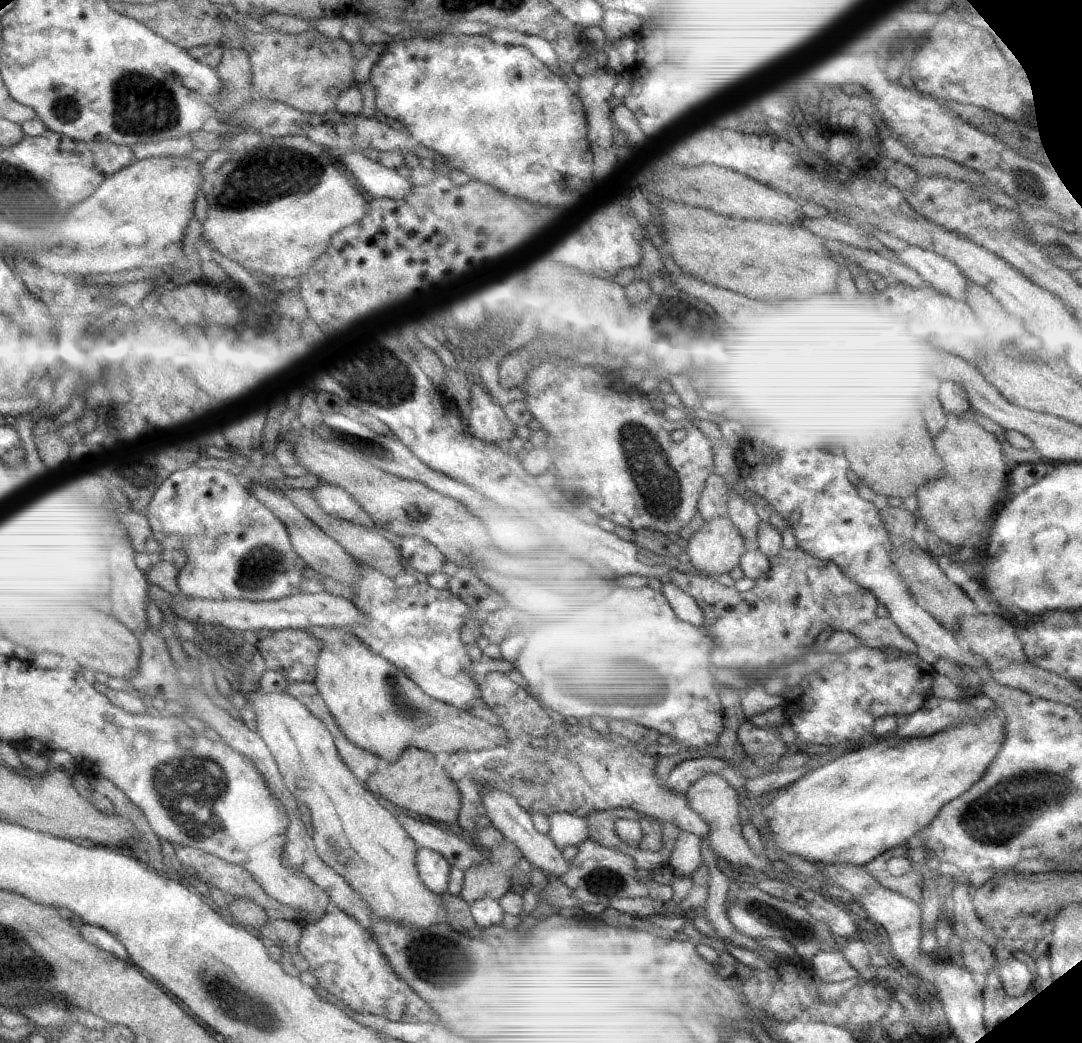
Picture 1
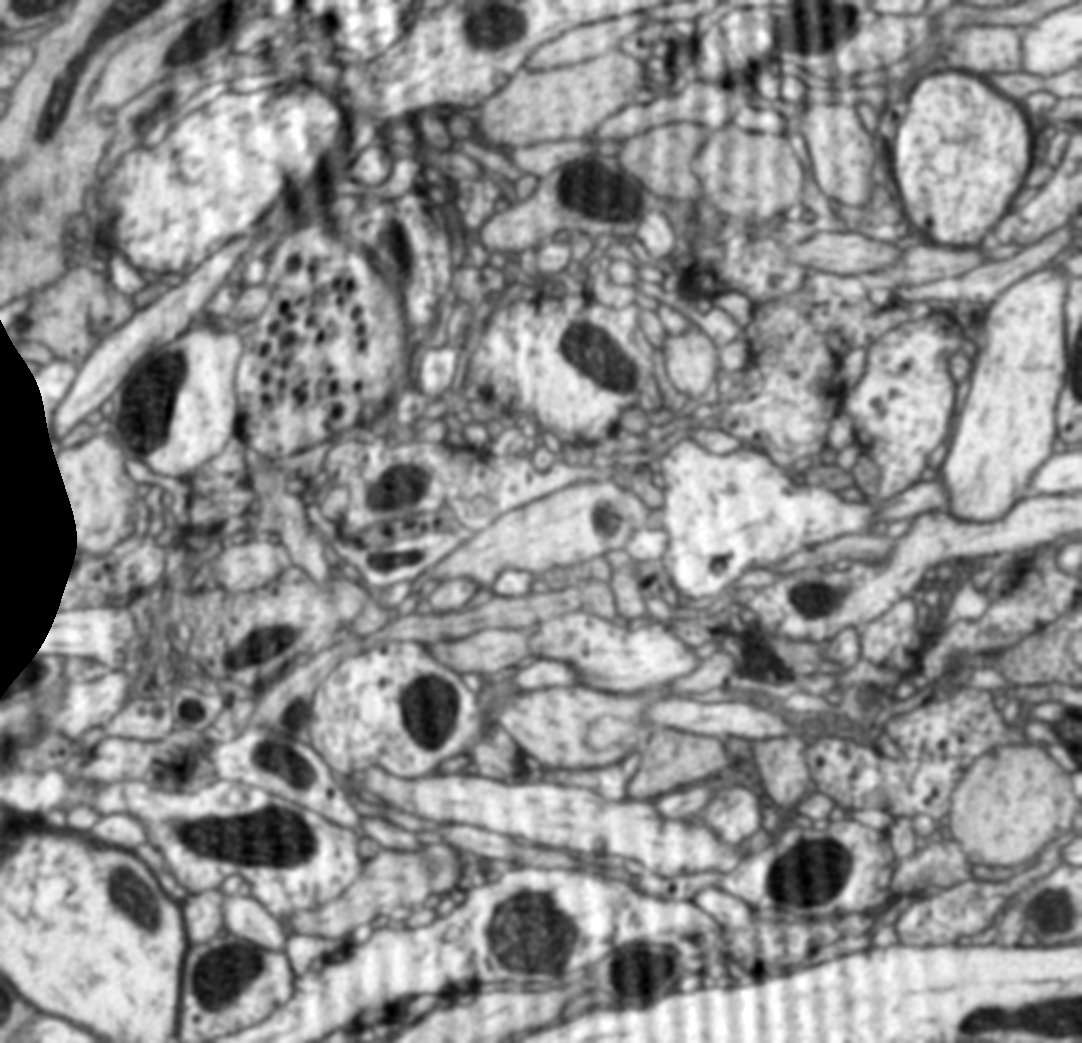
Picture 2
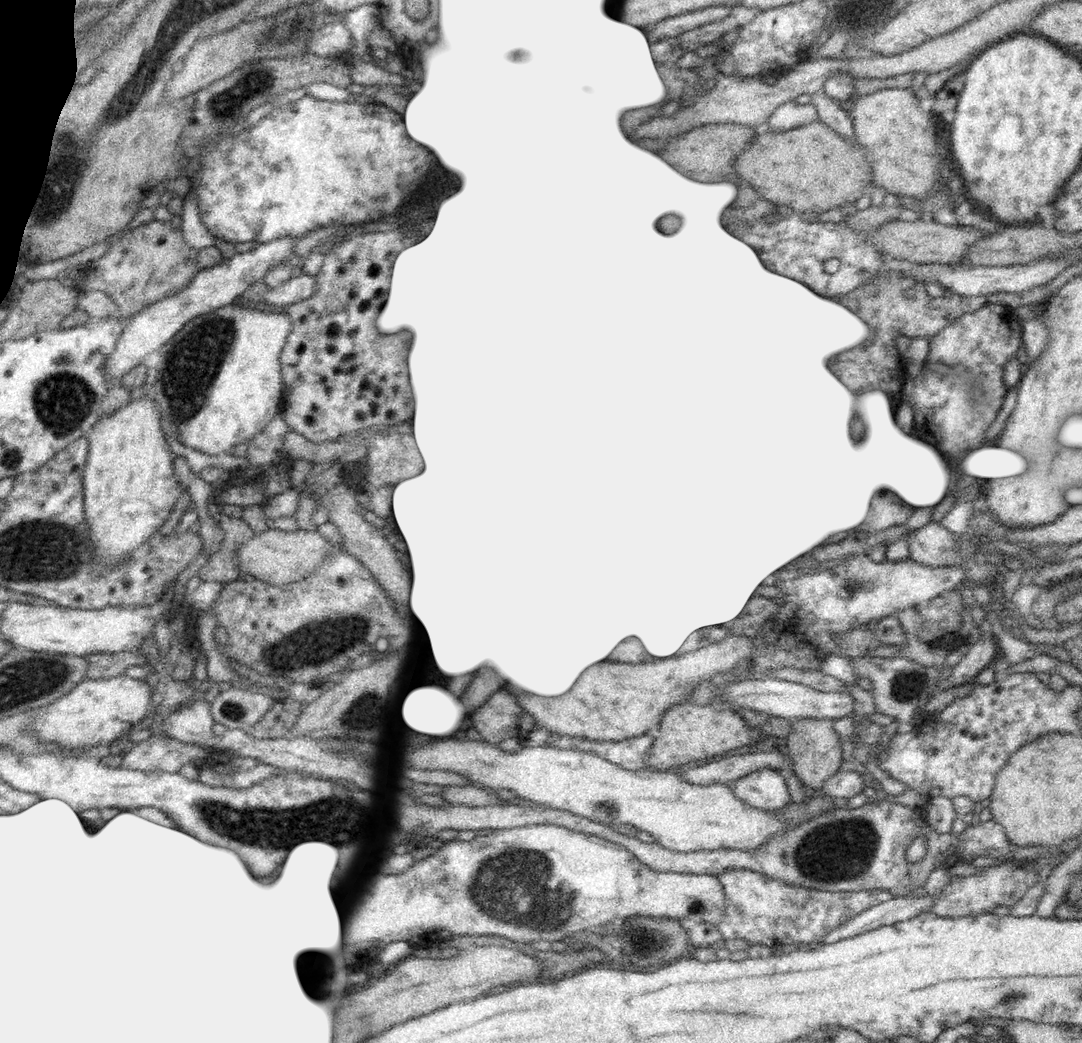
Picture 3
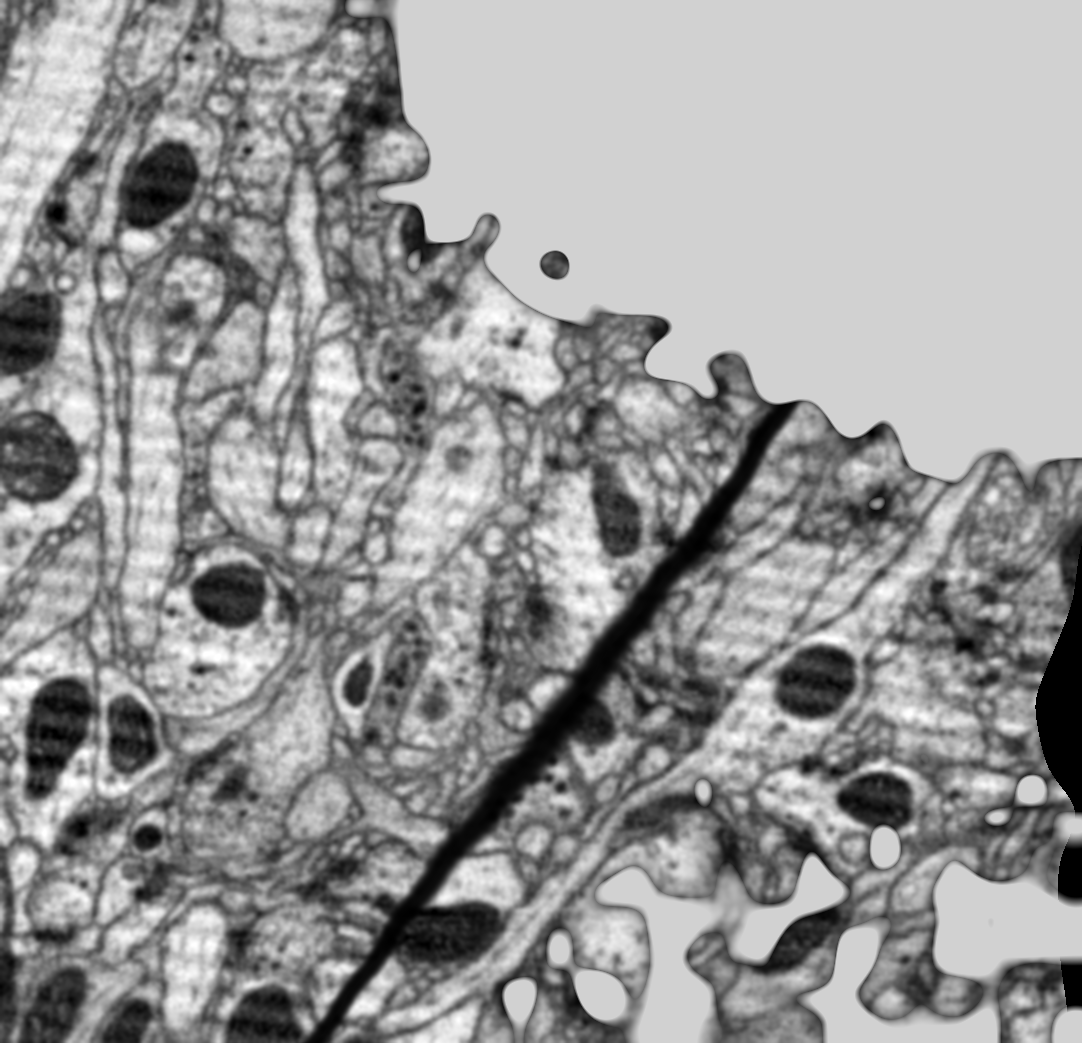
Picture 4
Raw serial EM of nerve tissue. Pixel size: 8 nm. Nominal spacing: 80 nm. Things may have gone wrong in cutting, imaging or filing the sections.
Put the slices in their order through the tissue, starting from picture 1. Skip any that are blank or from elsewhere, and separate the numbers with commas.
1, 3, 2, 4

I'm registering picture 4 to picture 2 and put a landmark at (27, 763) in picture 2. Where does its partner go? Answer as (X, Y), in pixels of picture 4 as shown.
(47, 988)

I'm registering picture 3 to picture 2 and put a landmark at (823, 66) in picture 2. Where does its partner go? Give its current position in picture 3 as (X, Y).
(871, 51)

